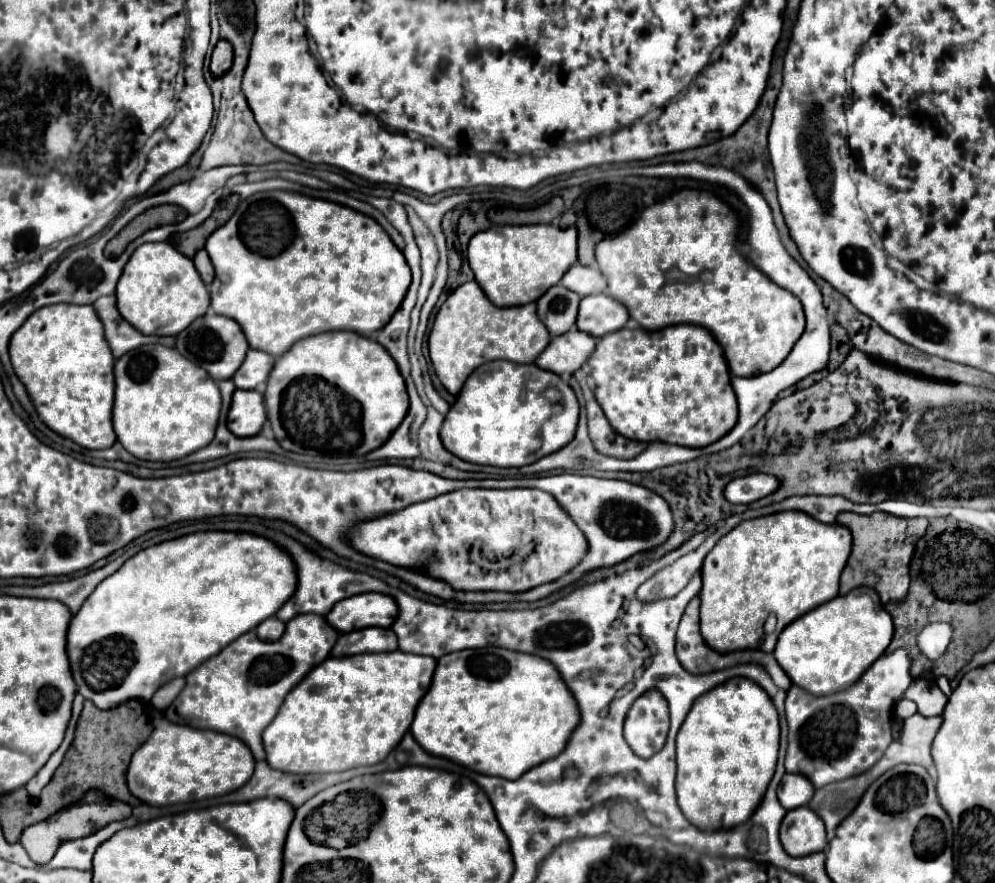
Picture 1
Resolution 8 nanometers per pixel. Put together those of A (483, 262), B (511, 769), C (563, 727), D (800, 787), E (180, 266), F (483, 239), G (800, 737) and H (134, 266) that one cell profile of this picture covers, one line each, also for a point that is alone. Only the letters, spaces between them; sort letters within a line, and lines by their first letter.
A F
B C
D
E H
G

